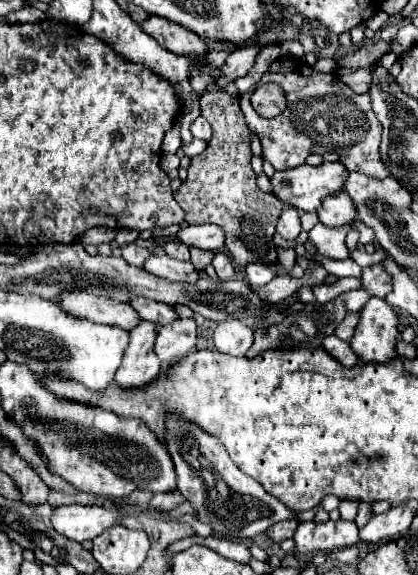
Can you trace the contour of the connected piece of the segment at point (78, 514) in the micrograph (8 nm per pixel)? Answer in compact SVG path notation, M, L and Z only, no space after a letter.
M69 504L69 506L59 506L53 510L53 528L67 536L69 540L83 542L83 540L93 540L95 536L103 534L107 528L115 526L115 520L127 516L125 510L113 508L107 510L103 506L81 506L81 504Z

